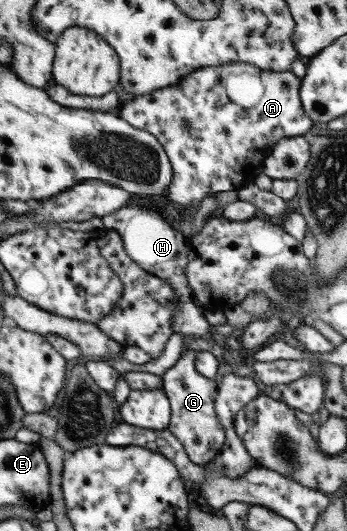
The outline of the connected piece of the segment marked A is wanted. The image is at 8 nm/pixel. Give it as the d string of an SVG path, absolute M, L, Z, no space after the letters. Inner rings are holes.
M238 62L197 69L176 85L139 95L118 109L118 115L136 129L151 133L163 145L173 176L165 195L174 203L188 207L209 195L238 190L253 182L263 169L267 153L283 137L304 136L313 121L307 116L299 96L301 80L293 72L261 70ZM184 121L190 125L184 127Z

